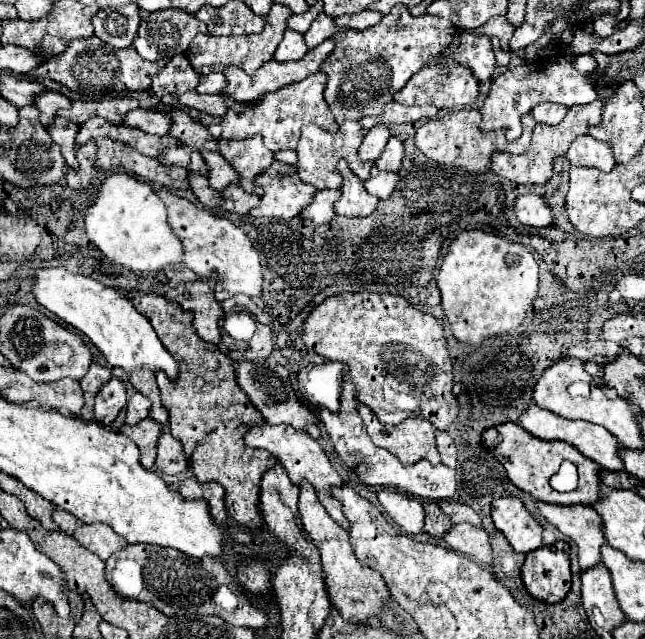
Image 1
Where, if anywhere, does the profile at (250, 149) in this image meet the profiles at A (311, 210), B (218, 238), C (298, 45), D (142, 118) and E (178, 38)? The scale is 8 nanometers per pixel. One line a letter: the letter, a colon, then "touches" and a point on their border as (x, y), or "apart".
A: apart
B: apart
C: apart
D: apart
E: apart

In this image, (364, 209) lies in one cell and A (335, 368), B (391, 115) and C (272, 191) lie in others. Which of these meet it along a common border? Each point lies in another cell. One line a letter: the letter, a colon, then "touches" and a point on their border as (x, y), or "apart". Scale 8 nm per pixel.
A: apart
B: apart
C: apart

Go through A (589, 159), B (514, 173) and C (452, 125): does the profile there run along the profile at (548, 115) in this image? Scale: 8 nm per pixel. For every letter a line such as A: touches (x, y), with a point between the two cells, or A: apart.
A: apart
B: touches (554, 124)
C: touches (533, 117)

